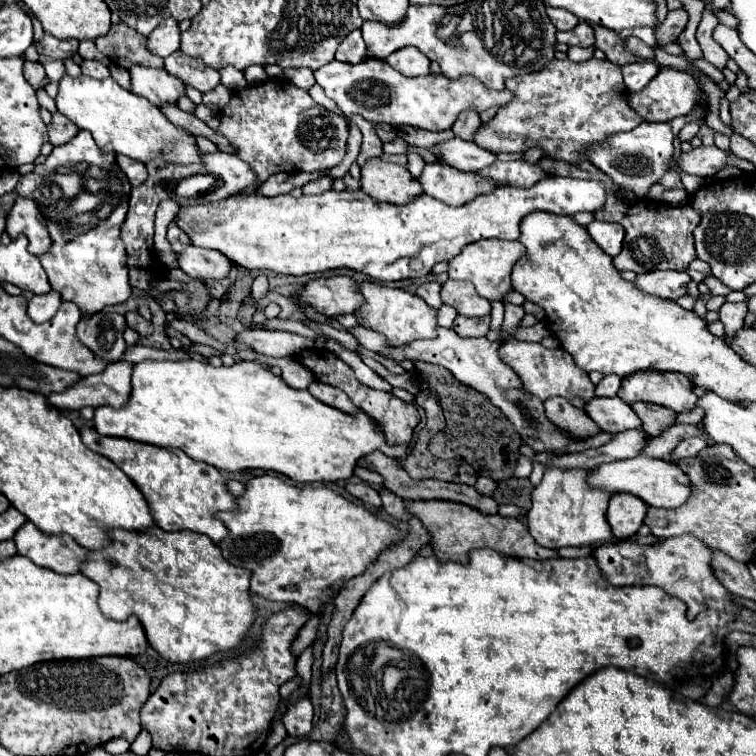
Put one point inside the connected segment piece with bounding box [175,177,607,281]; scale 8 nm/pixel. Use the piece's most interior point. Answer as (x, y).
(338, 229)

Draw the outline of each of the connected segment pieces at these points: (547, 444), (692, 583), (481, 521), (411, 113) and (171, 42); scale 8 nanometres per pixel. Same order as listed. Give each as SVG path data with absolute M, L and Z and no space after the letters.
M359 325L351 333L357 337L361 347L365 347L373 353L379 353L383 357L389 357L389 359L395 359L395 361L401 361L401 359L429 361L433 365L441 365L441 367L449 369L459 383L483 393L485 397L489 397L489 401L495 407L499 407L501 413L513 423L513 427L521 435L523 443L529 445L535 453L565 451L571 443L579 441L579 439L573 439L571 435L567 435L557 425L553 425L553 421L549 421L547 415L545 415L543 401L537 399L535 395L529 395L529 391L525 391L521 387L521 377L499 355L499 347L501 347L499 341L489 341L487 337L461 339L453 329L437 327L437 333L439 333L437 339L419 339L419 341L413 341L405 347L387 347L385 337L379 335L377 331L371 331L371 329L365 329L365 327Z
M679 535L665 537L653 545L617 541L609 545L601 545L593 551L593 557L601 569L601 575L611 585L655 585L667 591L673 597L679 597L687 603L687 617L695 619L697 613L707 609L739 613L743 607L731 599L731 593L717 583L713 577L713 567L709 567L713 559L713 551L703 539L695 535Z
M407 501L407 509L421 519L421 523L431 533L431 545L435 549L435 555L439 561L459 561L469 563L469 553L479 547L489 547L497 553L509 555L509 557L529 557L529 559L555 559L557 551L539 547L529 531L527 525L521 519L513 517L501 517L501 515L483 515L481 511L467 507L463 503L453 501Z
M373 57L357 65L331 61L315 71L315 79L325 89L327 97L333 99L347 117L359 113L371 123L387 123L391 127L411 125L427 131L451 129L461 111L475 109L481 113L489 107L501 107L511 99L509 91L489 91L489 87L473 77L449 79L445 75L431 73L423 77L405 77L389 67L387 61Z
M173 17L163 19L159 23L159 27L153 29L153 33L149 35L147 47L149 47L151 53L155 53L159 57L169 57L171 53L179 51L179 47L181 47L179 21L175 21Z

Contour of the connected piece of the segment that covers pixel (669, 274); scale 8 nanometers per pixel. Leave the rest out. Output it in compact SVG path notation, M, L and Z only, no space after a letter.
M651 271L645 275L637 275L633 285L647 295L677 301L681 295L687 293L685 287L689 281L691 279L685 271Z

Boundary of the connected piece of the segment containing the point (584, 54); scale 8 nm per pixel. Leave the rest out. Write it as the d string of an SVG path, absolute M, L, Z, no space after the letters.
M569 47L567 57L571 61L587 61L593 57L593 51L595 51L595 47L587 47L587 49L585 47Z

